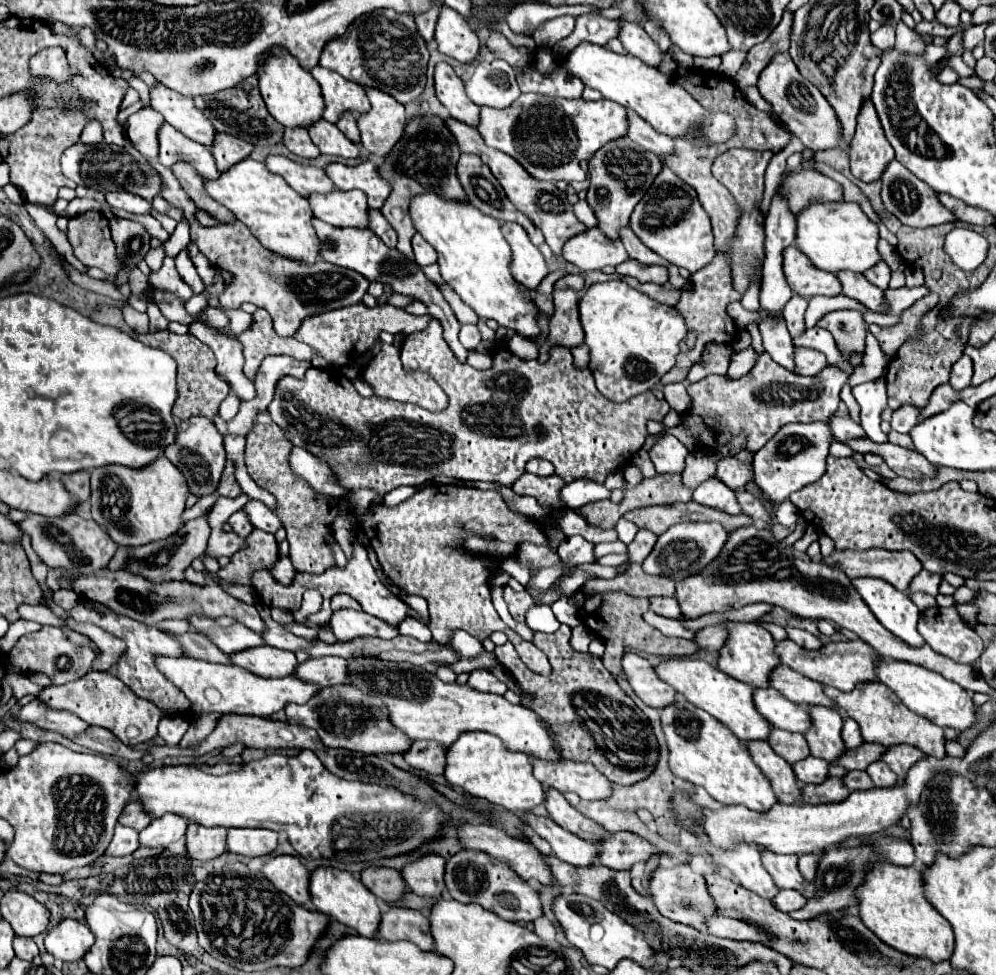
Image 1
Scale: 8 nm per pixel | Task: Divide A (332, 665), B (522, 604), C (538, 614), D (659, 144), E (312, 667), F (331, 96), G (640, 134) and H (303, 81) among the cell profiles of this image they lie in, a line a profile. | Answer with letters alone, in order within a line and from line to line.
A E
B
C
D G
F
H

